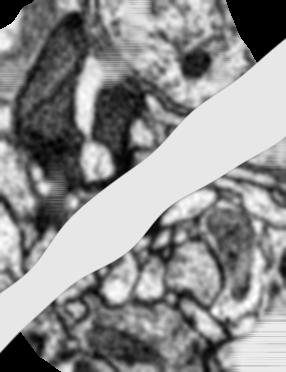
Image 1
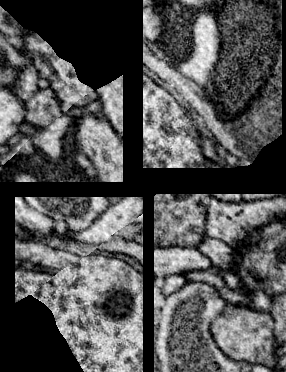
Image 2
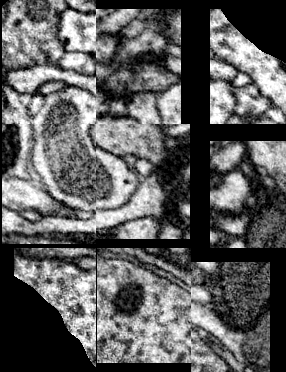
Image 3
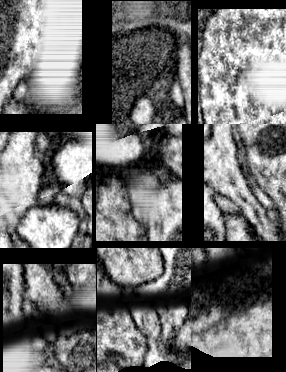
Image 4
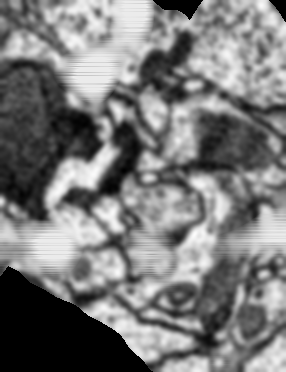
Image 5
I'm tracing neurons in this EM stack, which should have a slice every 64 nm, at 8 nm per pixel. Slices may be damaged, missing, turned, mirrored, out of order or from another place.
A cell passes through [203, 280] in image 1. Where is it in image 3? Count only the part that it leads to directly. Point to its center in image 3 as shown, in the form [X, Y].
[122, 127]

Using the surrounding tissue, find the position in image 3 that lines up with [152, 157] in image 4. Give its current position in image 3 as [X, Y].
[165, 201]

